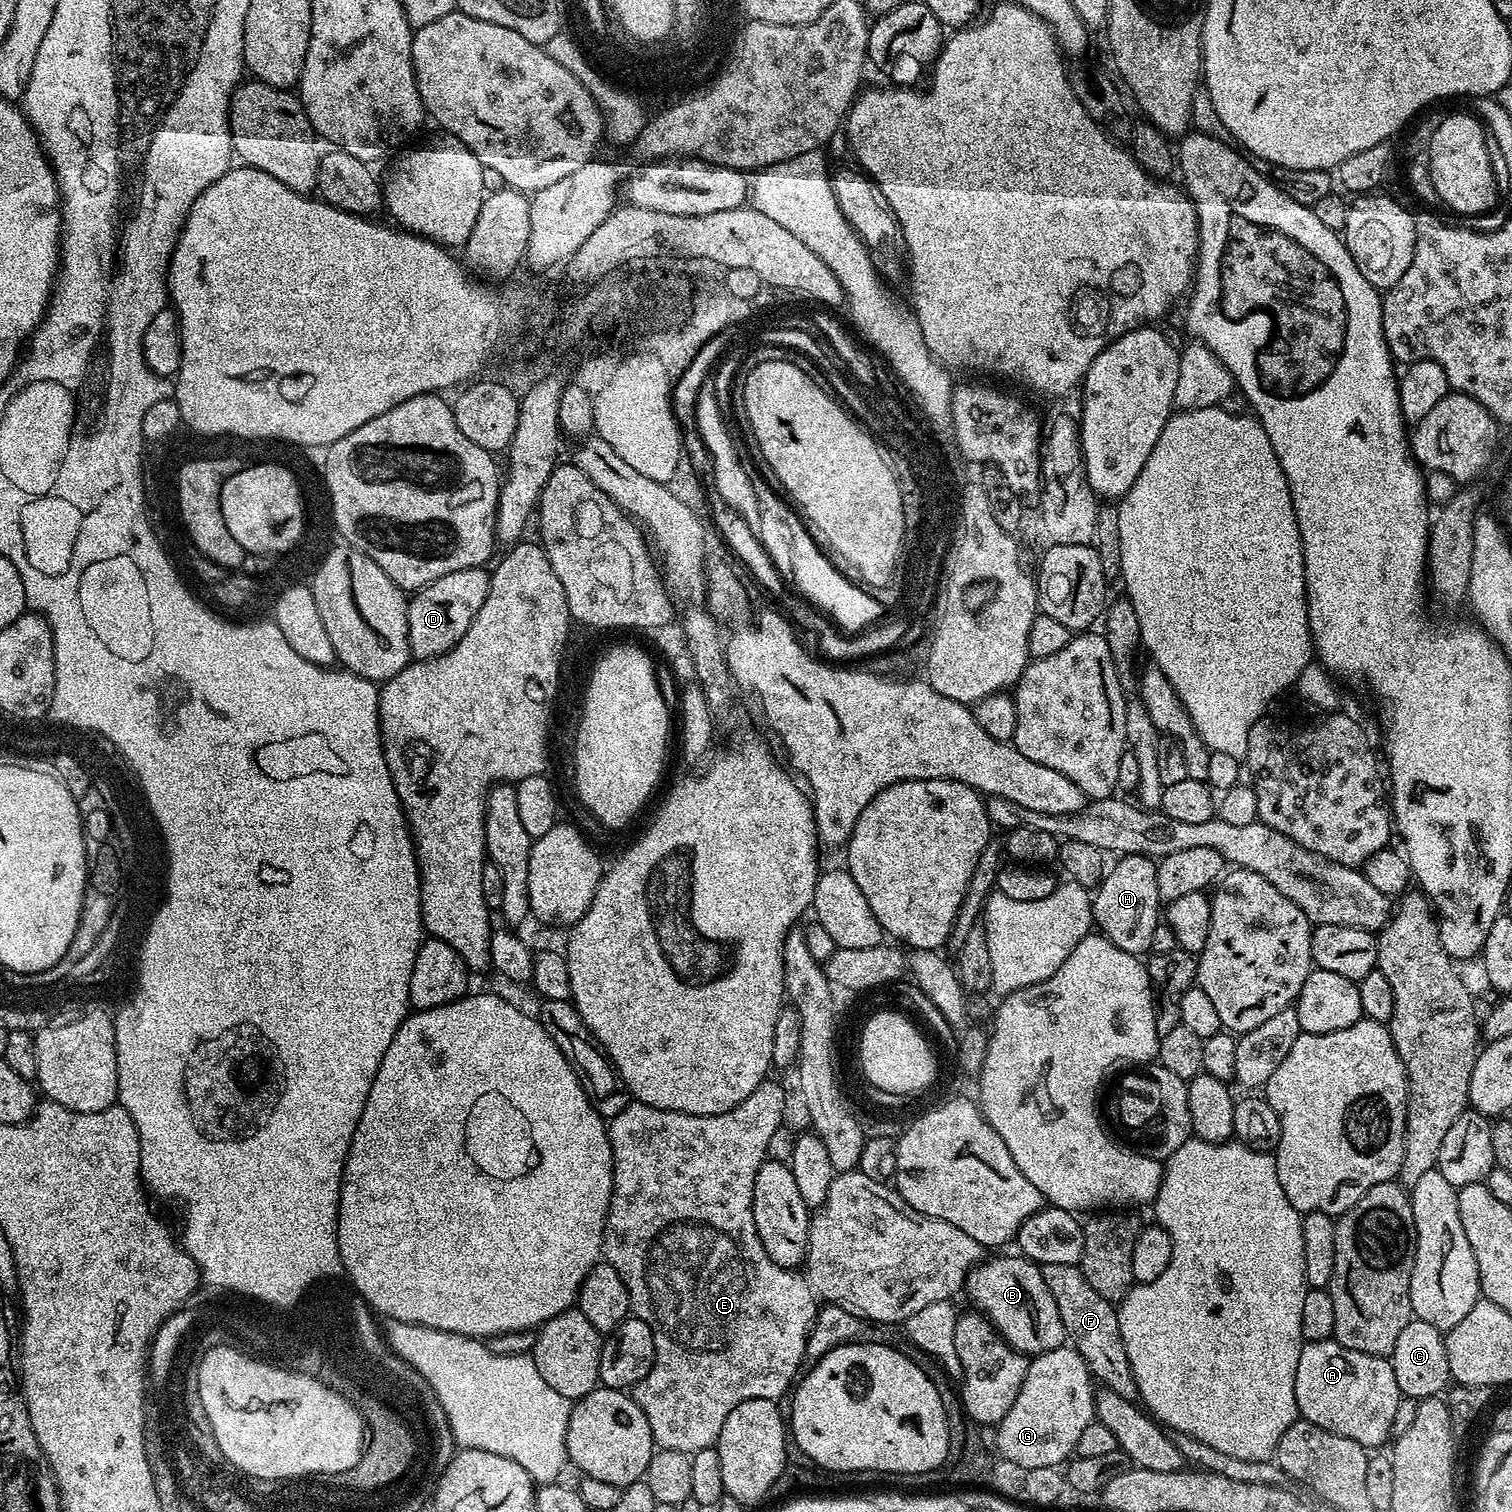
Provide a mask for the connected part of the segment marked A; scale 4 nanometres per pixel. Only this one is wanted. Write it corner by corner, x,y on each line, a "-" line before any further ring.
1333,1338
1305,1343
1302,1354
1298,1354
1298,1371
1294,1373
1294,1398
1299,1419
1314,1422
1314,1426
1322,1426
1322,1430
1342,1434
1342,1438
1354,1438
1354,1442
1366,1449
1380,1450
1392,1436
1394,1413
1398,1410
1401,1395
1391,1359
1350,1350

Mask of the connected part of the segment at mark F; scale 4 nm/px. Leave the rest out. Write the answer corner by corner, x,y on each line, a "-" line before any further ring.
1052,1263
1048,1266
1048,1277
1047,1285
1050,1294
1054,1297
1054,1302
1057,1303
1065,1337
1071,1347
1086,1361
1093,1379
1103,1387
1114,1390
1122,1398
1137,1401
1139,1392
1137,1383
1134,1382
1133,1370
1130,1368
1125,1347
1122,1346
1117,1307
1102,1294
1098,1294
1077,1264
1055,1265

